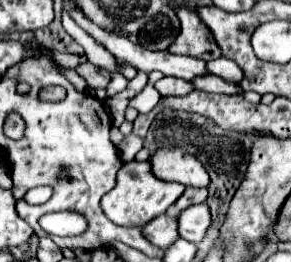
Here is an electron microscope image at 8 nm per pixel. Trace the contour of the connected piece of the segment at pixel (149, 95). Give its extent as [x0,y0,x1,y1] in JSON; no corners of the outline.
[129,71,164,114]

